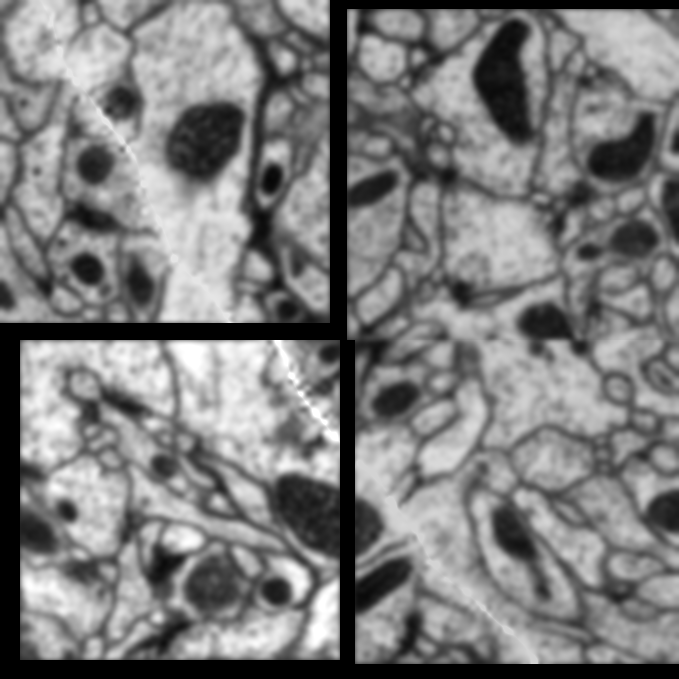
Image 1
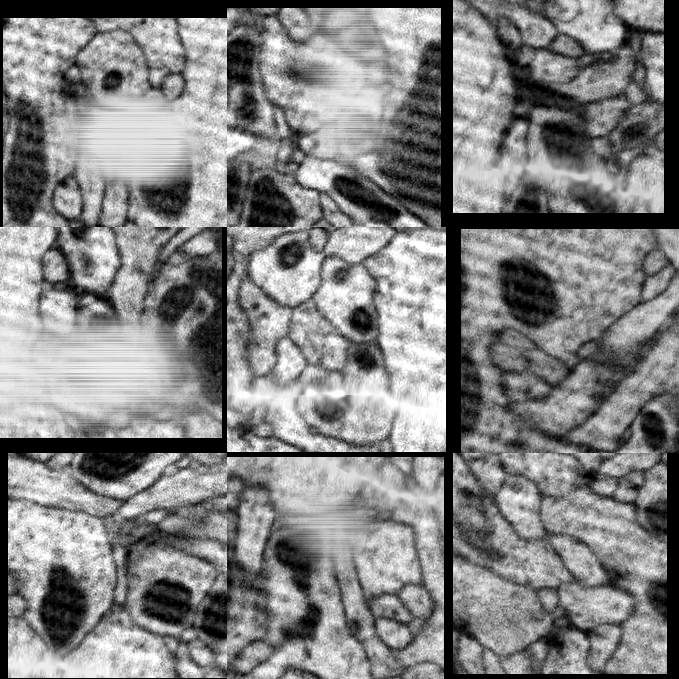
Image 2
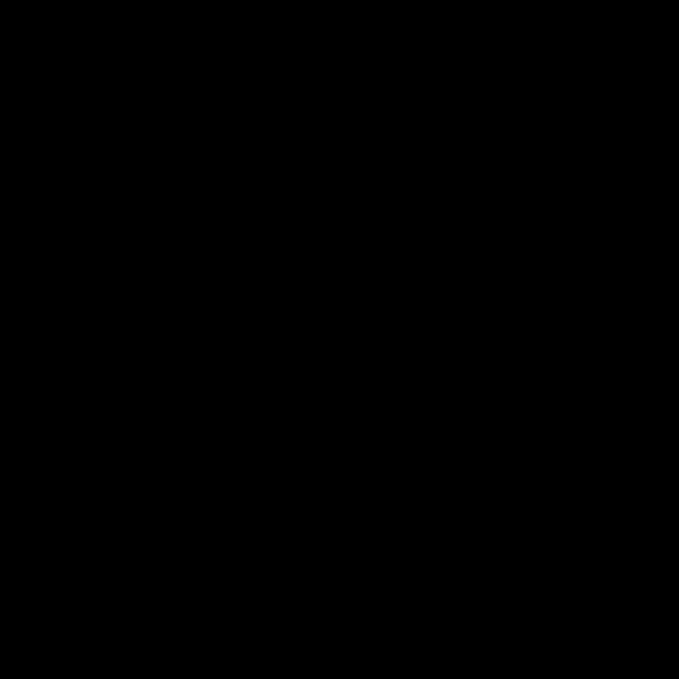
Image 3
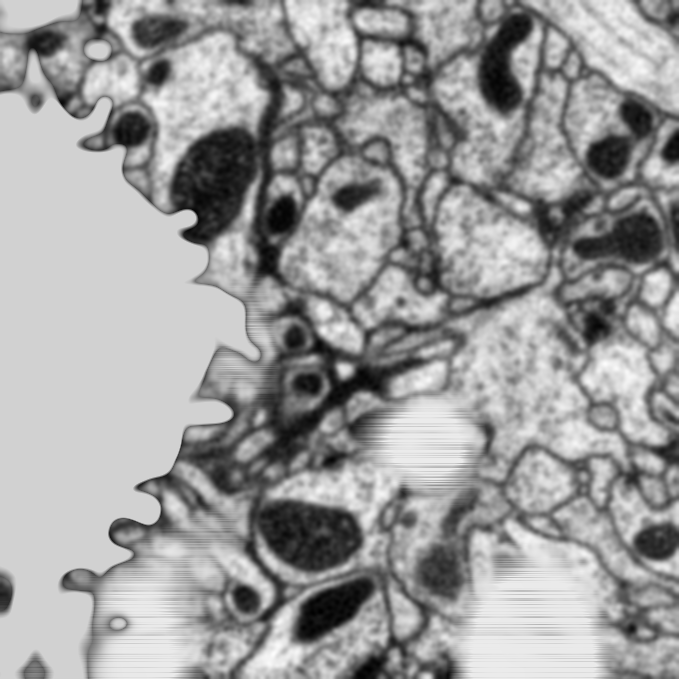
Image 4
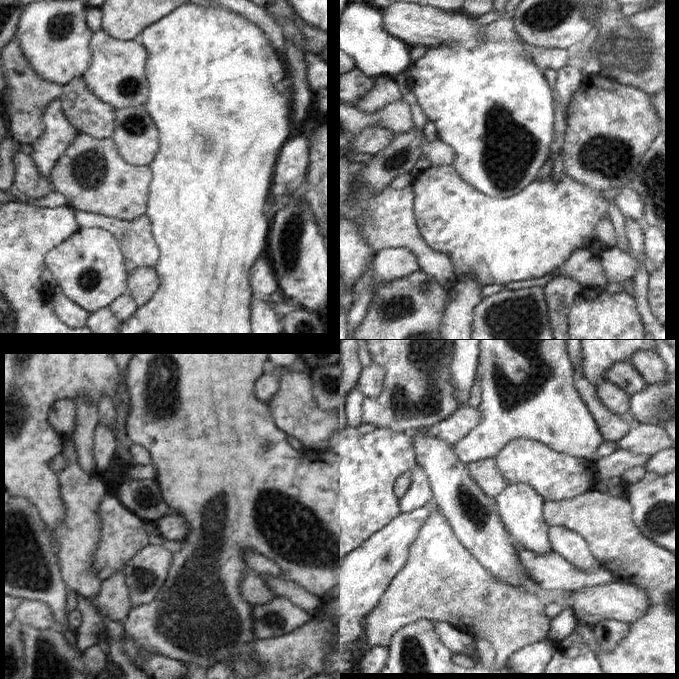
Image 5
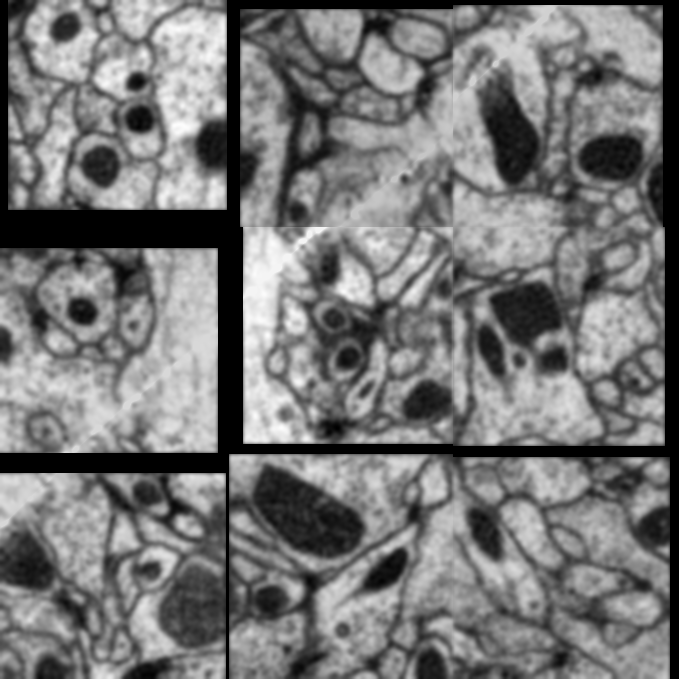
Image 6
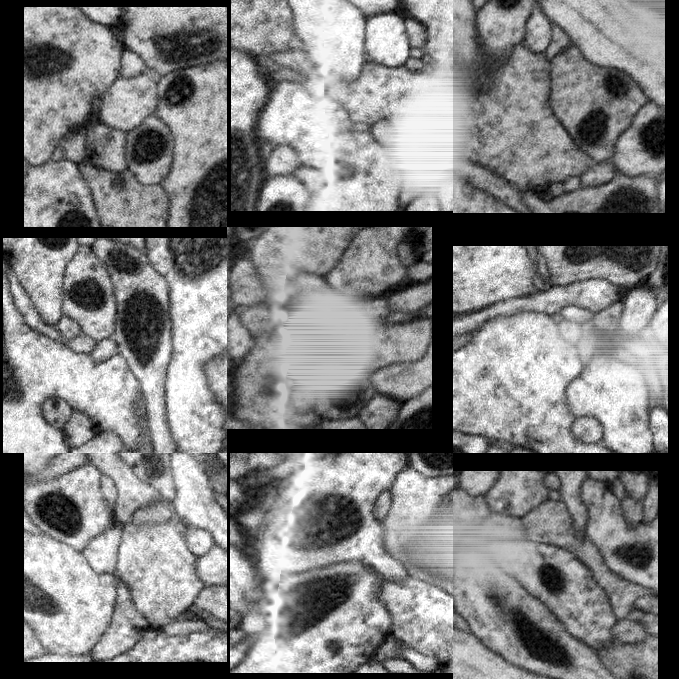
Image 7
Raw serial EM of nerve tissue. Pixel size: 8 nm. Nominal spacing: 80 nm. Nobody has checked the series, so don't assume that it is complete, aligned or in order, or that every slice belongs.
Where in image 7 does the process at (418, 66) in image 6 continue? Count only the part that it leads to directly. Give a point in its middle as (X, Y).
(387, 42)

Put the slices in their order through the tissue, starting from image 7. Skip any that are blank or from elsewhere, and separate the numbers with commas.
7, 4, 1, 6, 5, 2

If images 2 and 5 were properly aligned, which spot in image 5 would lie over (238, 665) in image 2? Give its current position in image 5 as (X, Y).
(461, 427)

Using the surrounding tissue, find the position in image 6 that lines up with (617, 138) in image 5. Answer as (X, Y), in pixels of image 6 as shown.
(622, 137)

